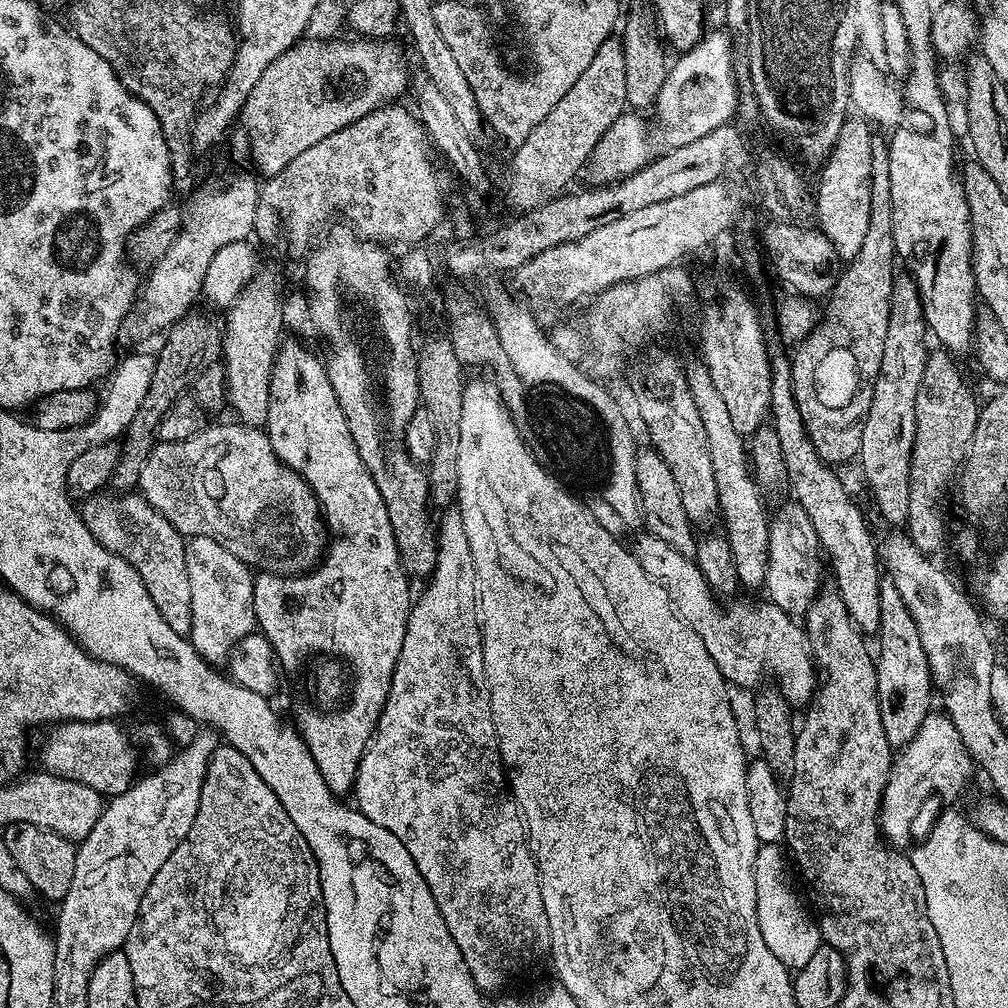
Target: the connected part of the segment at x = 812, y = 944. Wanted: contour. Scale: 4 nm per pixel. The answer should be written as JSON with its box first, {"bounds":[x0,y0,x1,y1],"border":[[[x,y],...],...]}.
{"bounds":[754,844,822,966],"border":[[[761,844],[756,852],[754,870],[758,926],[762,930],[762,938],[766,938],[766,946],[770,946],[770,954],[774,954],[778,962],[799,966],[810,962],[814,950],[818,950],[821,946],[822,937],[817,917],[811,911],[808,913],[803,898],[796,893],[792,874],[794,876],[789,857],[780,844]]]}

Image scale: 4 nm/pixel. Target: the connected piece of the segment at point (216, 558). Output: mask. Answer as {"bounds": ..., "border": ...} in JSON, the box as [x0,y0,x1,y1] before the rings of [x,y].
{"bounds":[184,536,257,665],"border":[[[206,536],[191,537],[185,543],[184,557],[191,596],[191,630],[188,639],[209,664],[223,665],[236,643],[257,629],[253,608],[255,577],[249,565]]]}

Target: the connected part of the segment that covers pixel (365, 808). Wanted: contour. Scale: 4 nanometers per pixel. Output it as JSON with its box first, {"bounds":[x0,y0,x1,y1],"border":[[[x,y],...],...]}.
{"bounds":[354,626,552,994],"border":[[[406,626],[406,642],[402,642],[402,654],[398,654],[398,666],[394,670],[384,712],[376,724],[376,734],[364,752],[356,775],[354,804],[362,815],[370,818],[370,822],[378,822],[378,826],[393,832],[398,842],[402,842],[402,846],[410,850],[410,858],[414,858],[422,878],[430,886],[430,894],[434,894],[434,902],[438,902],[438,910],[442,918],[446,918],[450,936],[454,938],[454,942],[458,942],[458,950],[462,950],[462,958],[474,982],[480,987],[481,992],[491,994],[504,990],[499,988],[507,986],[512,972],[520,972],[523,968],[530,967],[539,952],[547,953],[552,947],[552,935],[546,910],[542,906],[538,866],[536,859],[532,857],[532,851],[528,848],[526,825],[520,815],[520,809],[516,807],[516,802],[512,798],[504,766],[500,763],[500,747],[490,710],[488,683],[484,677],[483,645],[482,637],[476,640],[476,644],[412,644],[412,628]]]}

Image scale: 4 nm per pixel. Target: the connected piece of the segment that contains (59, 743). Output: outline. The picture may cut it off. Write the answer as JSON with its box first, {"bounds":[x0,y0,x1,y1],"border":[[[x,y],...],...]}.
{"bounds":[39,720,142,798],"border":[[[66,720],[51,725],[40,744],[39,767],[45,772],[52,772],[62,778],[70,778],[70,782],[82,782],[82,786],[90,786],[101,796],[111,798],[122,794],[137,779],[136,767],[142,761],[137,745],[119,728],[116,720]]]}

